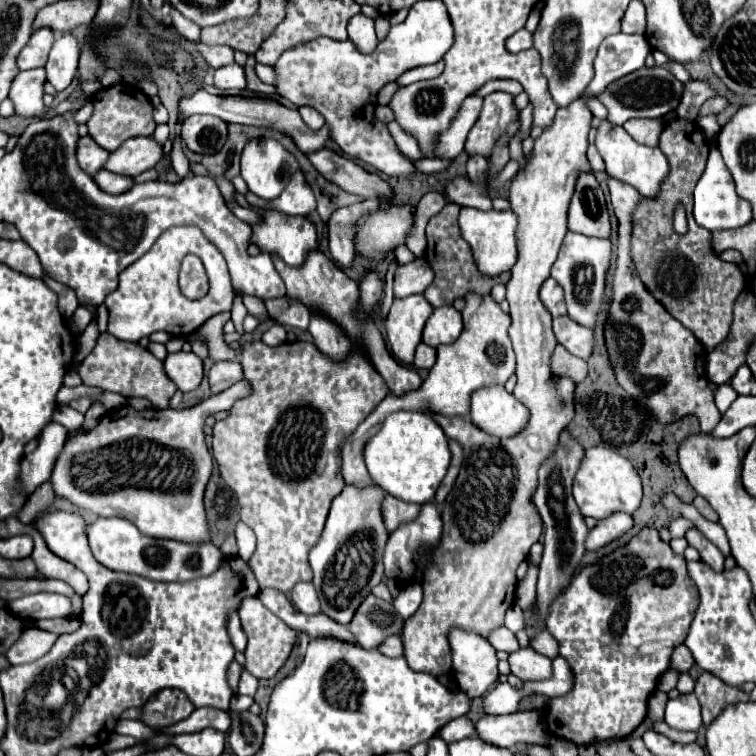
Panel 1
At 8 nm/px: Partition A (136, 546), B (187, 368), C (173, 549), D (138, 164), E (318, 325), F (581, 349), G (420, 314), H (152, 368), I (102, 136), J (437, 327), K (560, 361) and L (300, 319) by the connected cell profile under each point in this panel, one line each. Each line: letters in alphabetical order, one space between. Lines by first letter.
A C
B
D
E
F
G
H
I
J
K
L

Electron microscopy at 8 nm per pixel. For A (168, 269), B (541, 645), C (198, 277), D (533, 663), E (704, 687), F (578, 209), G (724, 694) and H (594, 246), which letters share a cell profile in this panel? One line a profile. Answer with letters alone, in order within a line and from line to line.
A
B
C
D
E G
F
H

